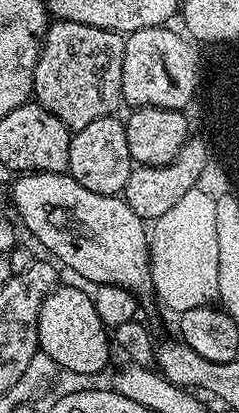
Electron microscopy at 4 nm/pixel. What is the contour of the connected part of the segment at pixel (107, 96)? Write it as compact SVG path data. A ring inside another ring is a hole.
M54 20L46 27L42 51L36 60L33 101L69 130L76 131L92 120L119 113L124 76L124 38L117 30L105 30L79 22Z

